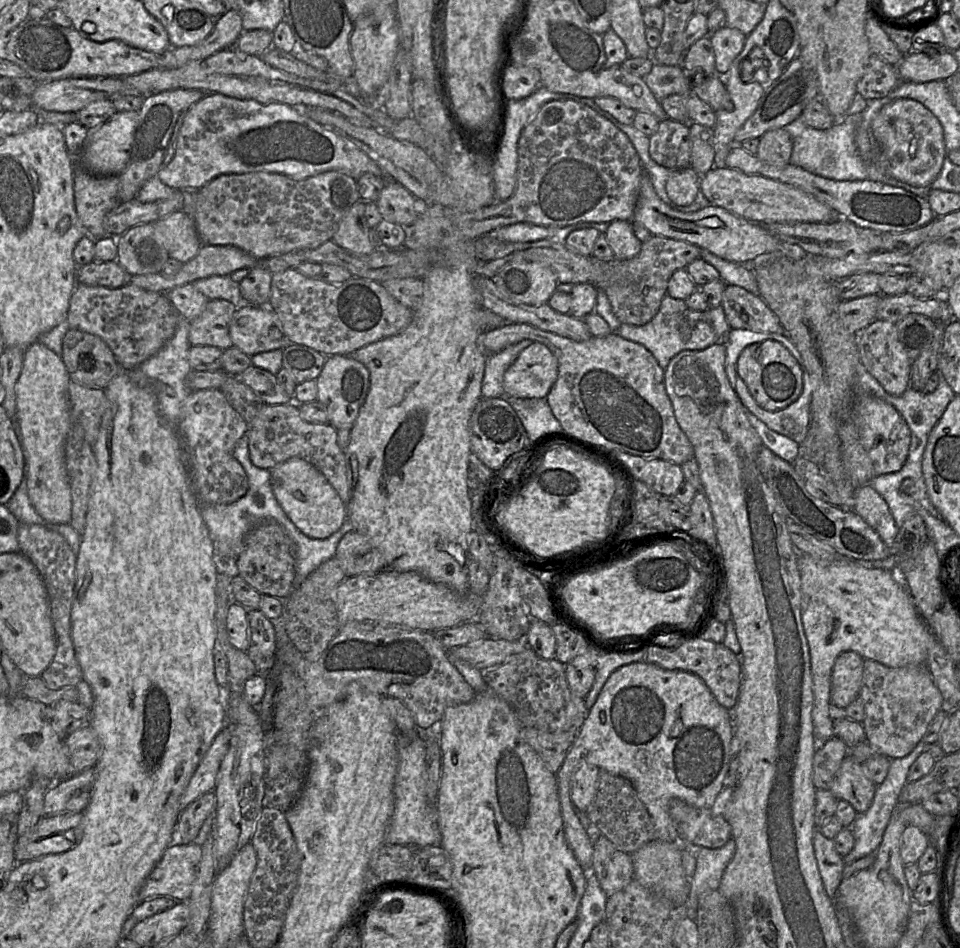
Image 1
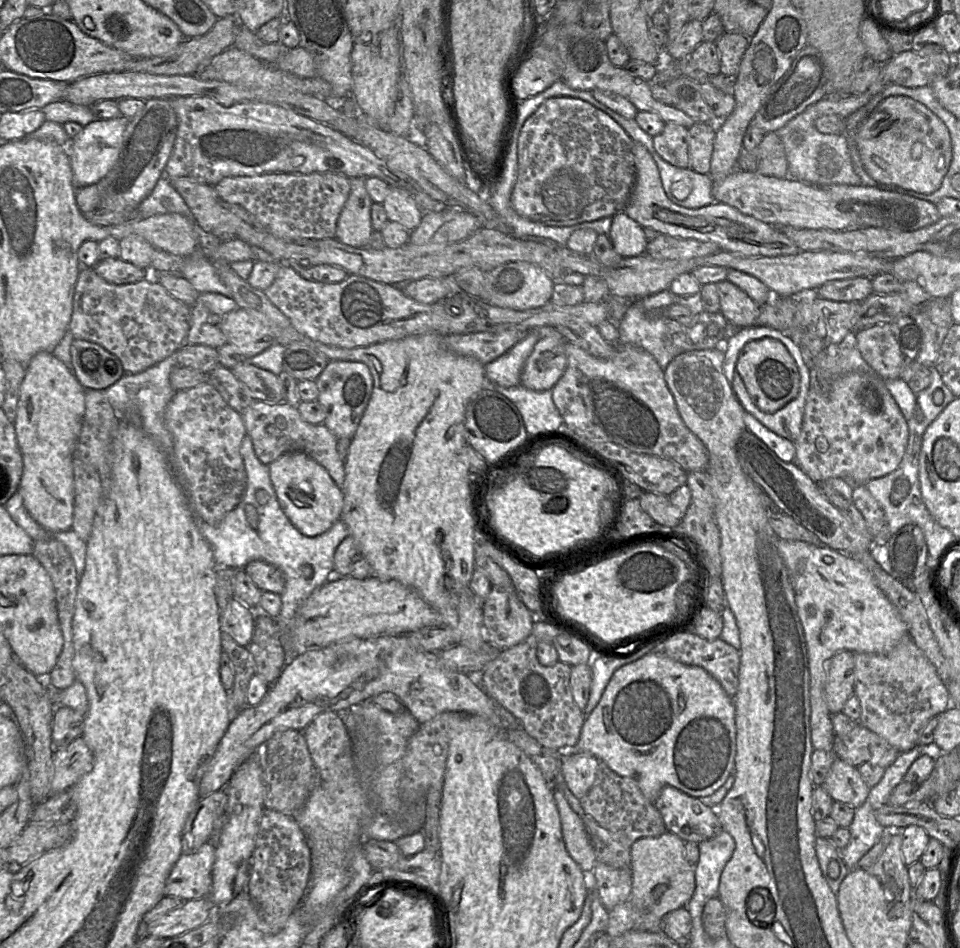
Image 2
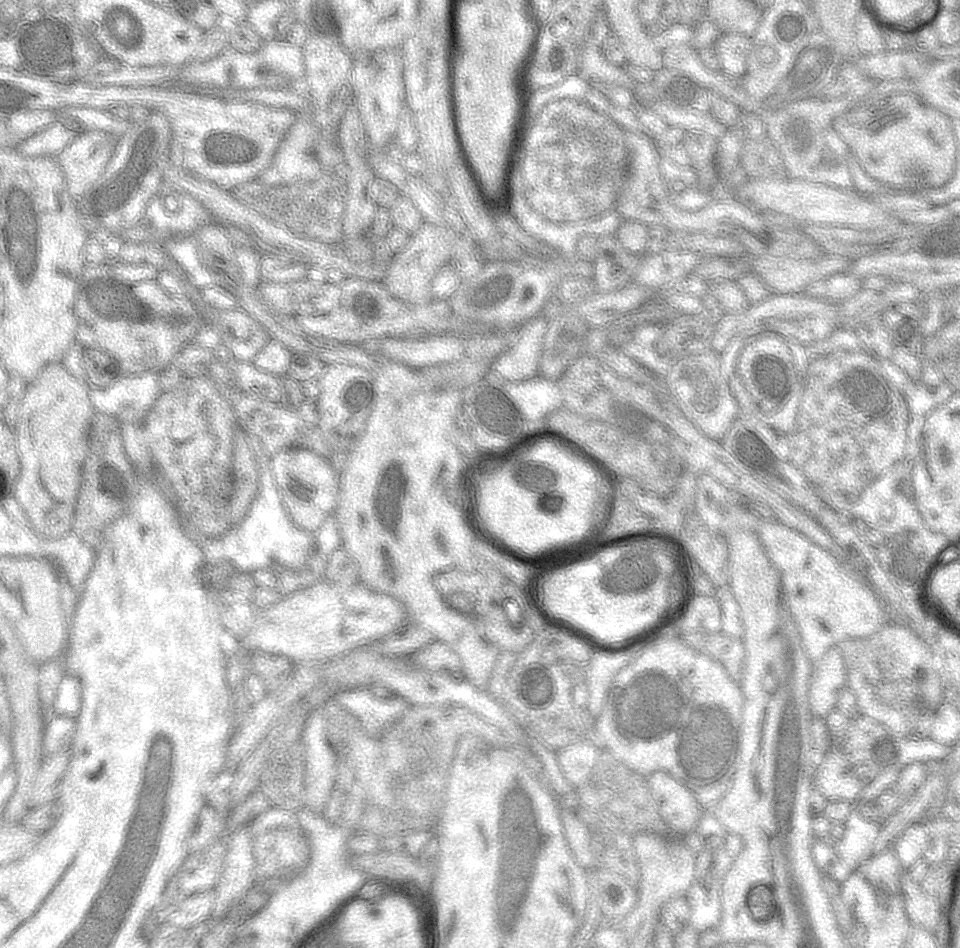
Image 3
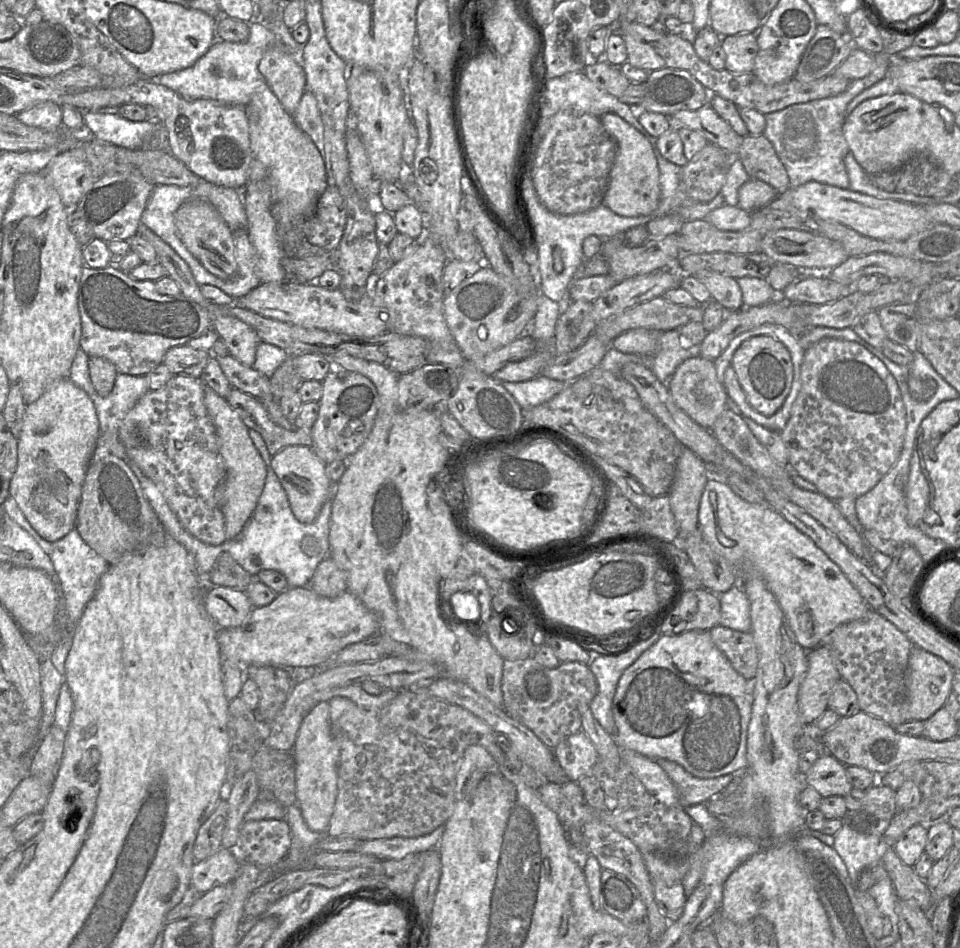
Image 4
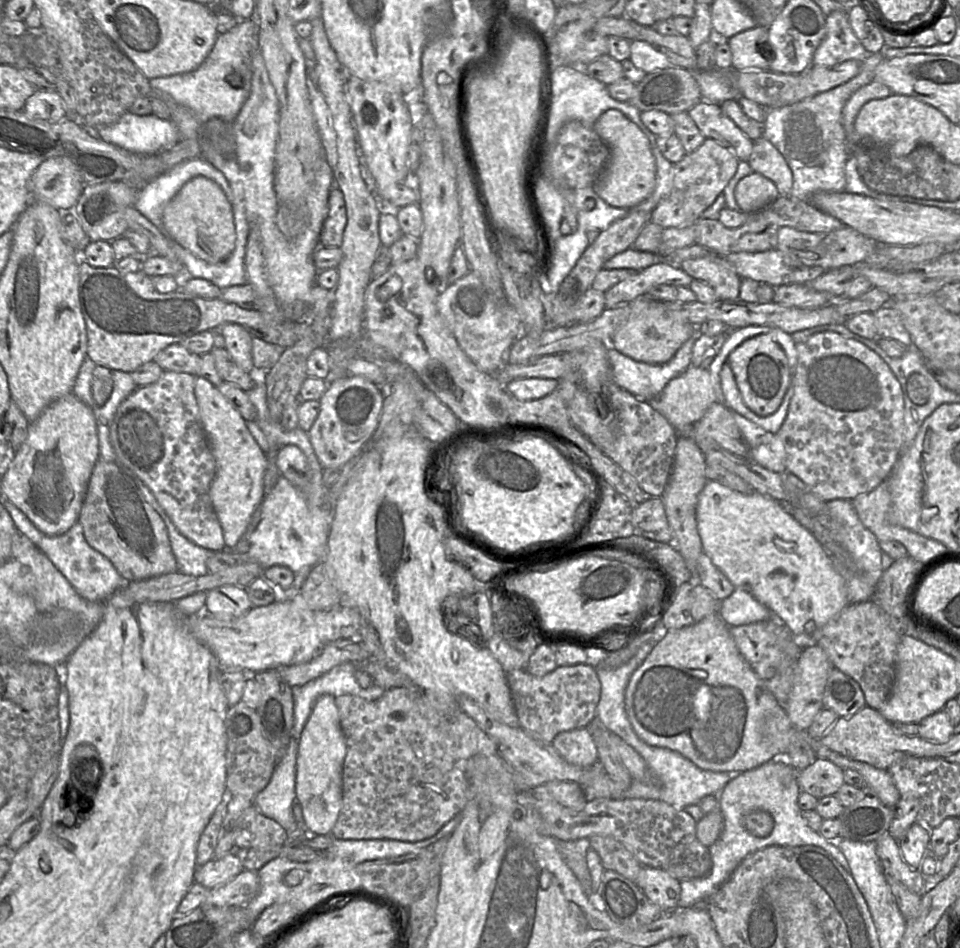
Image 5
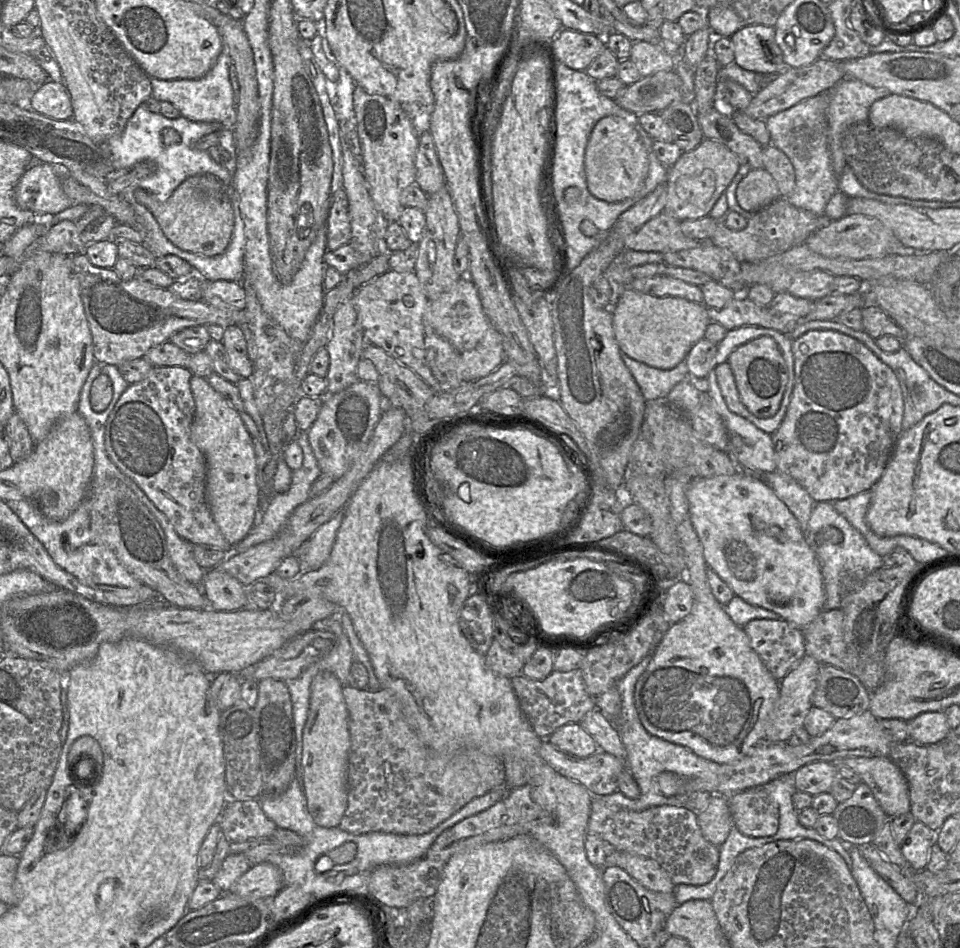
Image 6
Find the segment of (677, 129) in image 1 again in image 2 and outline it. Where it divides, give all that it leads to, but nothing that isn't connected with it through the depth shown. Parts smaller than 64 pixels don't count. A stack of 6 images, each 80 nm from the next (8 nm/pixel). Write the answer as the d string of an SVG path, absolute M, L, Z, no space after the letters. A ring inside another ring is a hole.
M665 123L661 133L653 137L656 152L666 162L677 168L689 168L688 128L676 124Z

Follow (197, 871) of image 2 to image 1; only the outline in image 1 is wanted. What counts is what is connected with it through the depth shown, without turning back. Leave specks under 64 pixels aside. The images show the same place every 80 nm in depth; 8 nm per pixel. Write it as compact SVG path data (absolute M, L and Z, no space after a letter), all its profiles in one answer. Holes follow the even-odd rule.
M172 843L145 879L139 902L158 896L187 902L200 859L201 845Z

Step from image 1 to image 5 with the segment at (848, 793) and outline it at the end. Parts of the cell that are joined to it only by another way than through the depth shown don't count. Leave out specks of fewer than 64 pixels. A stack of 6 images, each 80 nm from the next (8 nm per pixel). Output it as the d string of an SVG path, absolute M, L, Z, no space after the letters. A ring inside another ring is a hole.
M818 758L812 765L797 773L801 791L820 799L835 795L845 783L843 769L830 760Z

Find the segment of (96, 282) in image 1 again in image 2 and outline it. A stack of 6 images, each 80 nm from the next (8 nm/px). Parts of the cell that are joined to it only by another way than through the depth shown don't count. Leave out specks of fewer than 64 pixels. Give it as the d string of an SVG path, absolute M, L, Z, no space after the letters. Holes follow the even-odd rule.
M109 258L99 261L95 272L106 281L121 285L141 281L150 276L151 270L143 269L120 258Z

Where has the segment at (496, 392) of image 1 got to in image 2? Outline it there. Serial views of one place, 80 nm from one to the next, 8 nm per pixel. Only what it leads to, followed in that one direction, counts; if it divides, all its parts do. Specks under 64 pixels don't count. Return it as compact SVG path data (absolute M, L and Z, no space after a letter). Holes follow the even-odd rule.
M532 330L505 354L484 365L488 382L506 388L520 385L524 365L538 341L538 332Z

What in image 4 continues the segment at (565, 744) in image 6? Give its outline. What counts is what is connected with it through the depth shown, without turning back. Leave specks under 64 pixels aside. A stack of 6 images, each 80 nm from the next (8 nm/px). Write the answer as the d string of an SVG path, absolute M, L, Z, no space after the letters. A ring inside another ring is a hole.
M583 730L567 736L553 750L568 779L574 782L585 776L598 761L597 750Z

